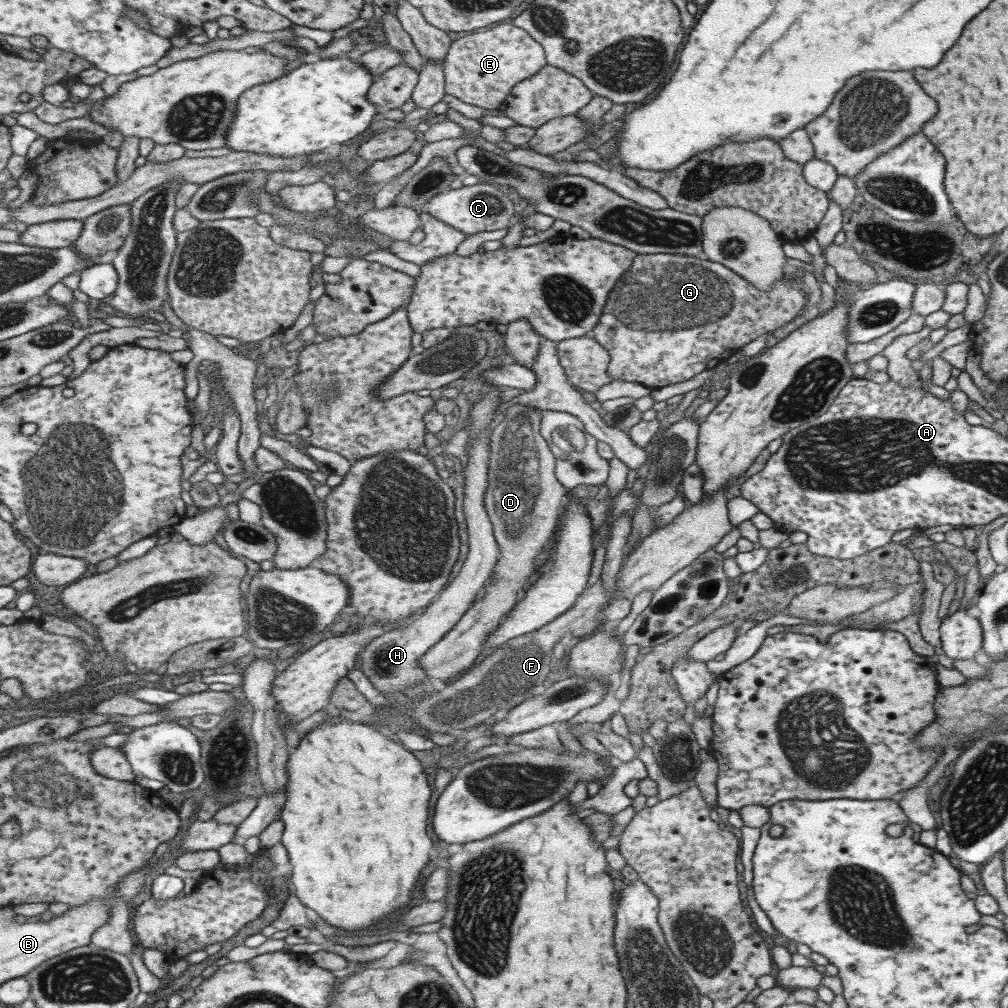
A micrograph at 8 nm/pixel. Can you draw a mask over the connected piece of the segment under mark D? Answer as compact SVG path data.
M517 403L505 410L505 417L491 433L491 455L489 460L489 487L485 492L485 507L490 520L494 523L493 533L499 546L499 558L495 565L496 582L486 588L486 595L478 599L461 620L450 629L440 642L434 644L425 652L419 665L432 678L442 682L450 682L462 673L462 670L471 668L472 663L484 648L485 638L496 628L517 602L517 595L523 591L523 585L532 575L534 558L542 553L543 546L553 536L553 530L563 511L568 489L558 482L555 475L555 456L549 449L549 444L541 435L541 412L538 407Z

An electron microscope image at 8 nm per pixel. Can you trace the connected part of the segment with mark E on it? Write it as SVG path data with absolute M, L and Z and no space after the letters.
M500 22L451 42L443 62L446 94L487 110L502 108L512 88L547 65L543 46L526 30Z

